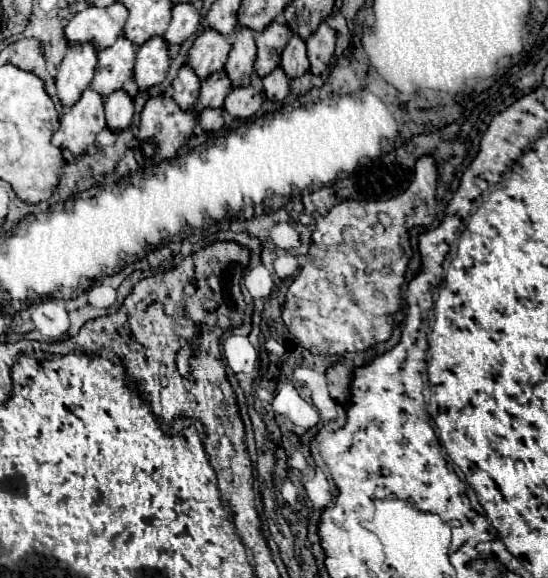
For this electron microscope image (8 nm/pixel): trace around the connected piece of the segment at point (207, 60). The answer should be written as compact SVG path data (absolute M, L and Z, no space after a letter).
M207 29L195 39L193 47L189 49L187 63L195 71L195 75L203 81L213 73L223 71L229 51L231 45L225 41L225 37L213 29Z

